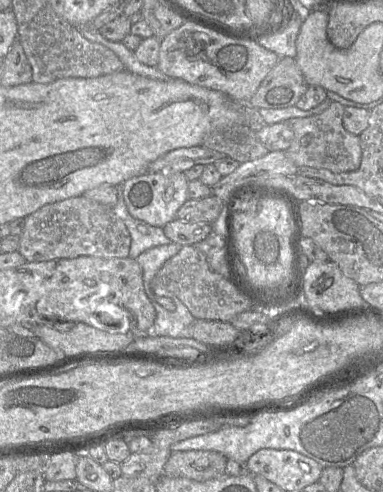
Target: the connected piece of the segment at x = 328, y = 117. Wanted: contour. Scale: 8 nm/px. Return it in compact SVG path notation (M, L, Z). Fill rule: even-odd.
M332 101L329 108L318 115L280 122L287 124L294 133L294 139L285 151L287 158L298 167L328 169L334 173L357 170L362 159L360 139L344 128L342 123L344 108L342 104Z

